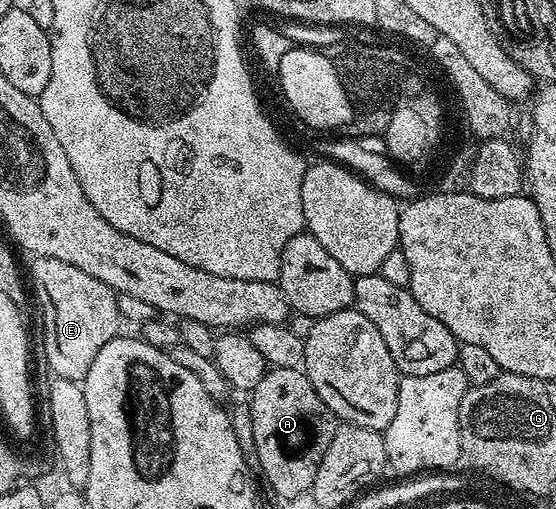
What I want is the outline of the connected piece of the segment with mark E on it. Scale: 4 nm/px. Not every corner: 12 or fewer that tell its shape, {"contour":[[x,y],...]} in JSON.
{"contour":[[33,257],[55,377],[83,383],[121,333],[117,293],[66,260]]}

